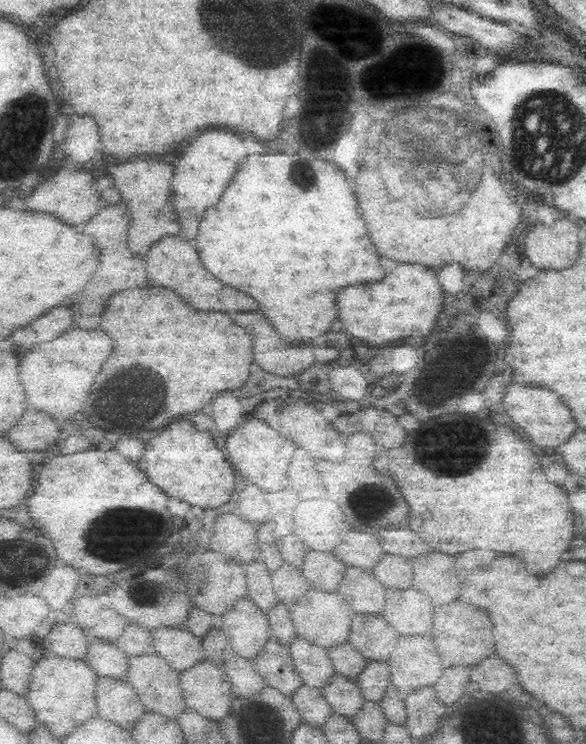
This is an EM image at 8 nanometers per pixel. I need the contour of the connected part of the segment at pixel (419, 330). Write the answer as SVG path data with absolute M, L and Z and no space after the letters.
M398 264L384 280L376 284L356 284L336 292L336 312L348 335L364 342L386 342L392 338L426 334L442 304L440 284L436 284L434 270L420 264Z

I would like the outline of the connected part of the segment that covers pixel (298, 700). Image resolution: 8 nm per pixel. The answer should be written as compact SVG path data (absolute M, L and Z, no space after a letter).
M302 684L290 693L290 697L291 702L299 712L302 723L320 726L326 722L326 718L332 713L321 688Z

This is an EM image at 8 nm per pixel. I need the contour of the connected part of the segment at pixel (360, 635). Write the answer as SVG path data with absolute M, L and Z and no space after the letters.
M356 614L346 640L367 660L386 660L394 646L394 630L384 632L384 628L390 628L390 624L380 614Z

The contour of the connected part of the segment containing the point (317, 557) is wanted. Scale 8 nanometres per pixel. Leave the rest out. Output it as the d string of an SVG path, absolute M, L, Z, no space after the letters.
M310 550L305 558L302 564L304 578L316 588L334 592L344 574L344 564L336 560L330 552L318 552L318 550Z

